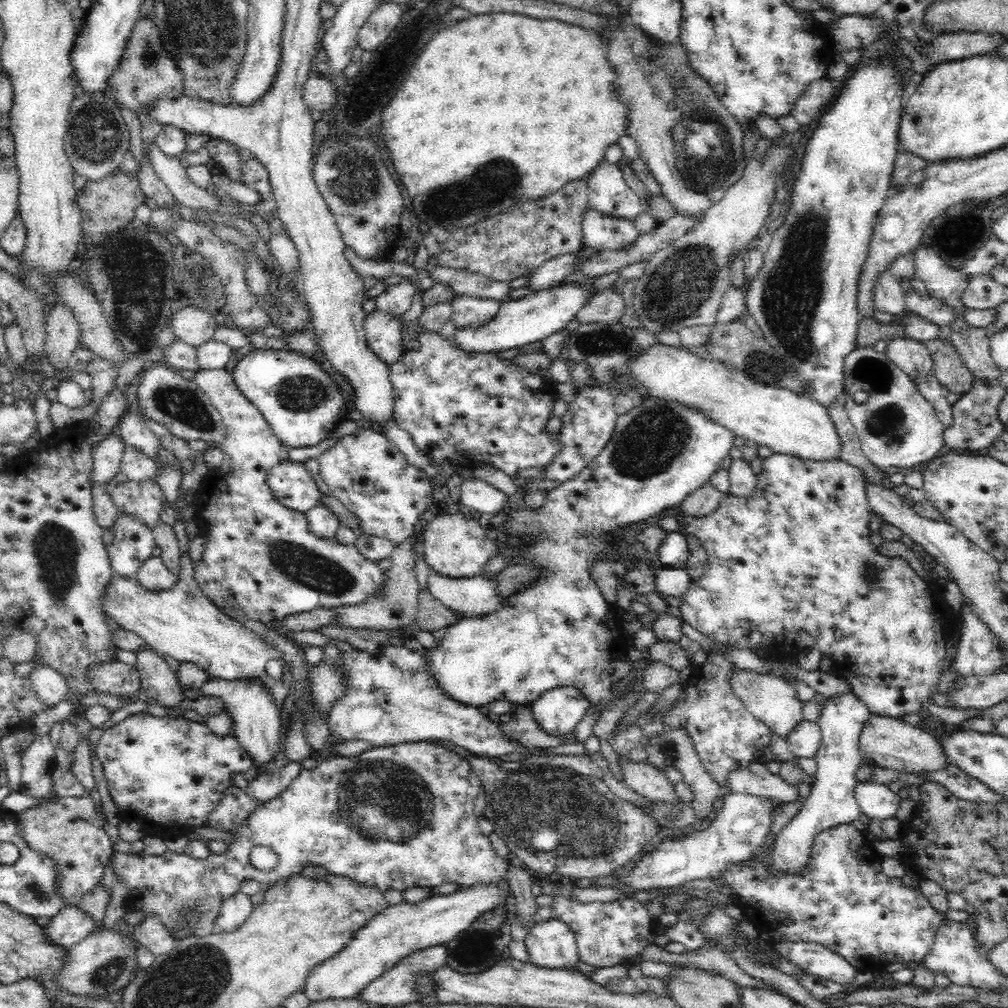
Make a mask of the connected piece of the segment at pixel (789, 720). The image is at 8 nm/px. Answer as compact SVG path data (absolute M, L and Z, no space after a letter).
M739 670L732 676L732 689L758 720L761 720L774 734L788 738L796 726L804 721L804 704L798 698L798 691L780 676Z

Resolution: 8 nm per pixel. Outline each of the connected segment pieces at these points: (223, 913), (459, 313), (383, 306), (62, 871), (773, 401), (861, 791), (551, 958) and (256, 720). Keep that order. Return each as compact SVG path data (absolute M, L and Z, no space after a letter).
M241 891L224 900L215 920L217 931L232 932L236 930L250 916L254 906L250 901L250 896Z
M459 295L451 301L450 321L456 328L479 327L498 312L500 303L479 297Z
M407 279L398 284L388 286L376 297L375 310L401 319L408 312L414 300L415 287Z
M92 796L59 797L11 815L29 850L53 863L55 891L63 906L76 904L102 880L114 843L100 825Z
M660 342L640 358L632 360L630 367L634 379L648 387L650 397L677 400L701 408L751 445L768 446L776 454L793 456L802 461L828 463L841 460L840 435L828 409L810 396L758 384L737 372L728 372L717 362L702 360L681 347Z
M858 780L854 794L861 812L870 818L886 820L894 817L899 809L900 797L885 784Z
M550 918L536 922L523 942L528 951L528 963L537 968L571 969L579 960L573 932L561 920Z
M209 680L199 688L204 697L218 696L223 700L226 712L233 722L233 737L246 755L252 761L252 776L266 776L270 774L270 764L274 765L274 758L280 750L280 712L275 708L272 697L257 683L232 683L225 680Z

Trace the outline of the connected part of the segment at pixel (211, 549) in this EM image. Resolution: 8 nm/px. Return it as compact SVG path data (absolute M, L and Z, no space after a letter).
M202 369L201 372L195 374L194 382L198 385L200 390L208 395L208 398L214 403L214 407L220 411L220 415L222 415L222 419L224 419L224 424L226 424L226 440L218 445L220 450L222 450L224 460L219 468L213 470L214 478L217 479L219 485L212 488L212 490L208 490L210 494L206 494L206 496L210 498L204 500L204 503L200 503L200 501L197 500L194 502L194 504L198 506L195 520L200 529L200 534L202 537L207 538L205 550L200 560L195 563L196 581L198 581L200 587L203 588L206 597L213 600L213 603L229 617L234 618L236 612L243 612L248 618L271 624L273 620L281 621L288 616L302 612L310 612L316 610L316 608L338 609L346 606L359 606L365 604L369 599L383 596L382 592L384 592L384 582L386 582L387 570L381 569L376 561L365 557L356 549L355 544L340 545L340 543L336 542L334 539L324 541L318 540L318 538L310 533L308 521L304 513L290 511L280 505L280 503L276 503L276 500L272 497L272 492L269 491L268 484L266 484L266 474L268 474L268 470L273 468L274 465L282 464L282 462L289 460L289 447L283 444L283 442L272 432L272 429L266 422L266 419L261 415L261 412L238 392L236 385L232 382L231 373L227 372L225 369L215 371L205 371Z

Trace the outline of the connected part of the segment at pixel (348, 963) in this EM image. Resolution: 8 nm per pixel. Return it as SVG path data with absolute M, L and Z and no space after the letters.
M505 879L496 884L496 886L476 886L468 888L466 891L459 889L448 895L434 895L421 900L416 904L400 903L388 905L380 914L368 921L355 935L344 949L340 950L332 959L320 963L319 966L312 968L304 984L304 995L310 1003L316 1003L326 1000L352 999L358 998L363 989L366 989L377 977L395 968L402 960L410 957L412 954L426 950L433 945L445 945L450 942L456 934L466 930L472 922L476 921L480 914L496 908L500 902L508 897L510 887Z

